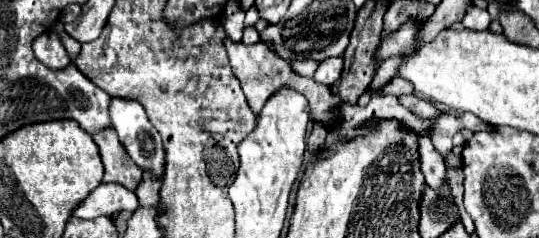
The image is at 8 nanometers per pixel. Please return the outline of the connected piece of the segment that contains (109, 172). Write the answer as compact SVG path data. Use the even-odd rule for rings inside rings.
M106 129L104 133L98 133L94 137L98 149L100 149L100 157L104 163L104 183L118 183L122 187L126 187L128 191L136 191L138 183L142 181L142 173L140 169L136 169L136 165L132 165L132 159L124 153L124 147L120 145L116 131L114 129Z

